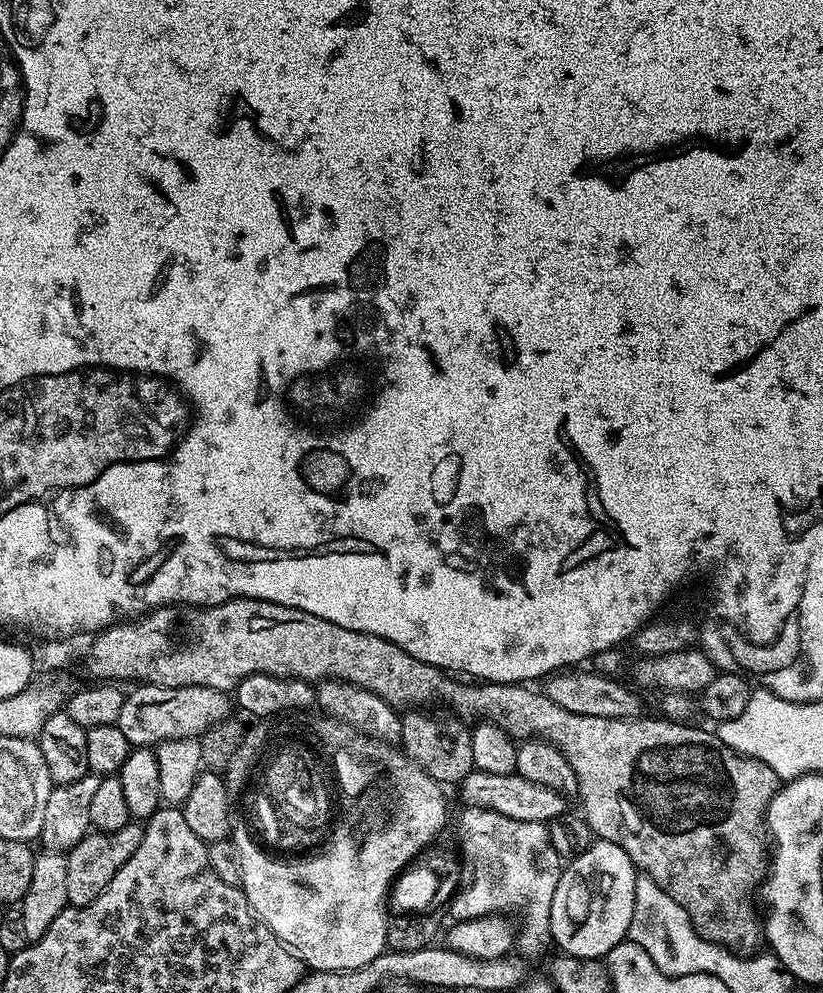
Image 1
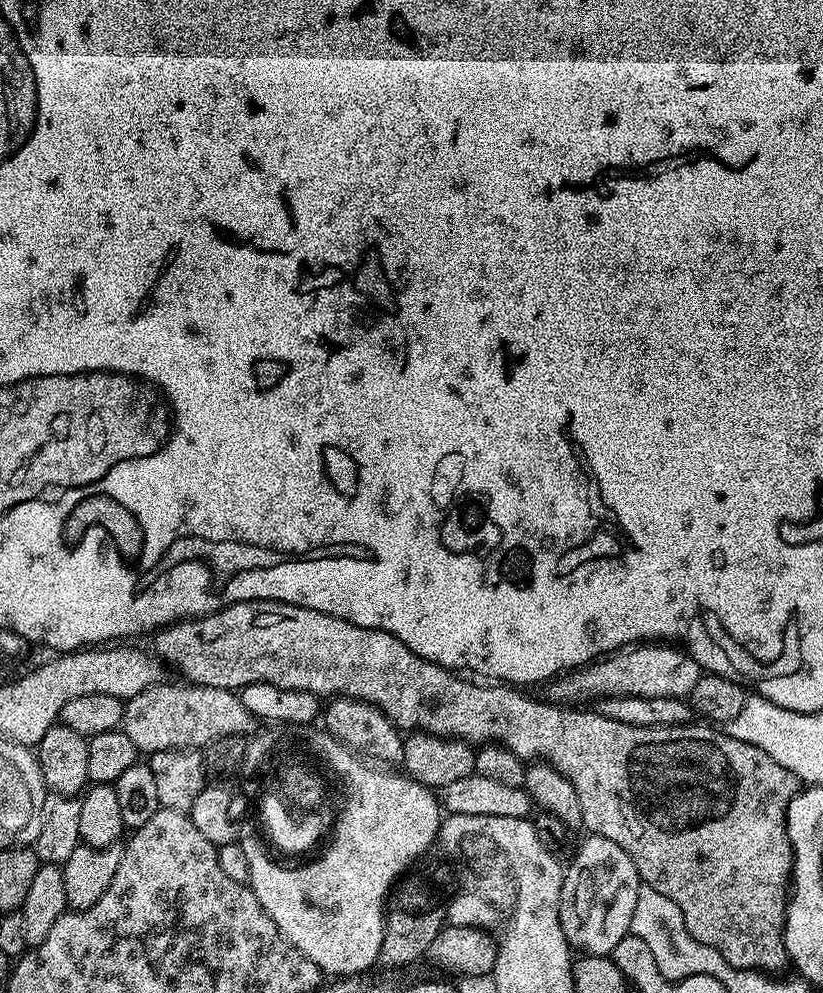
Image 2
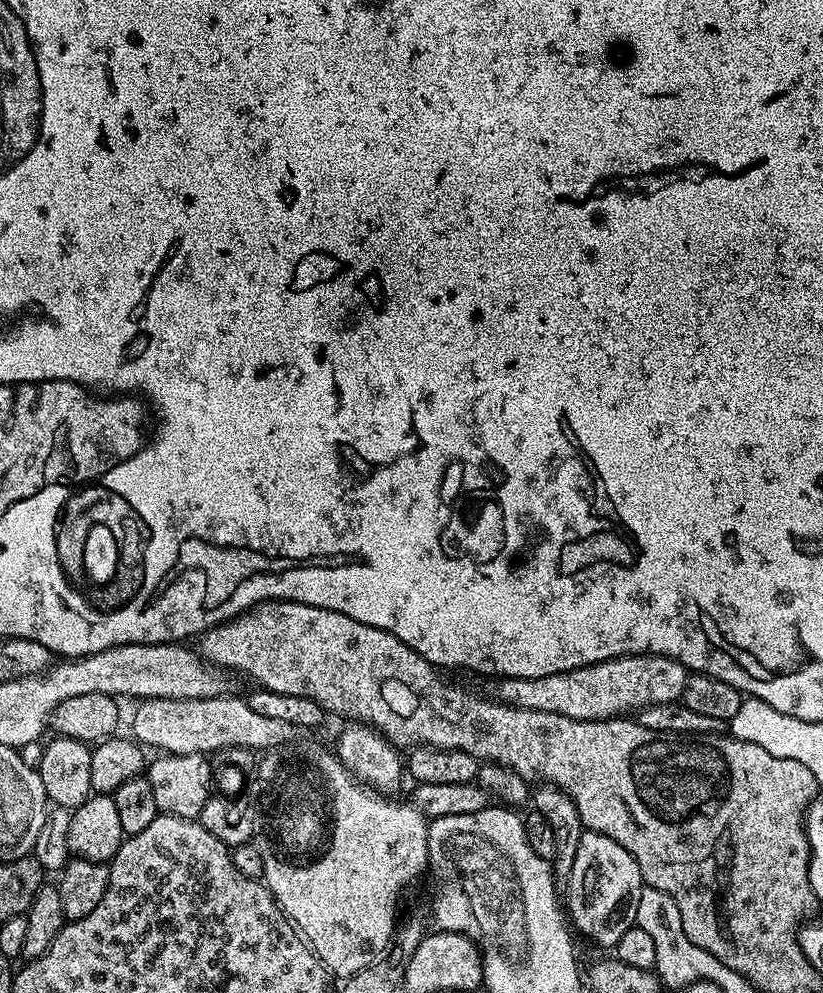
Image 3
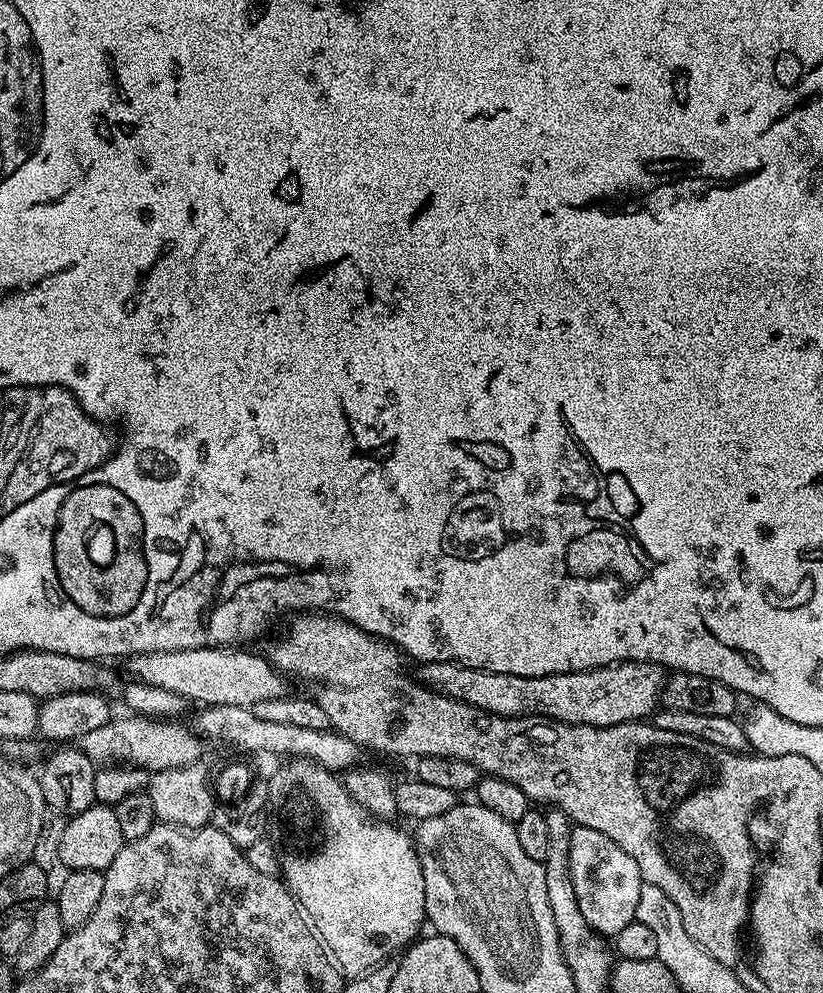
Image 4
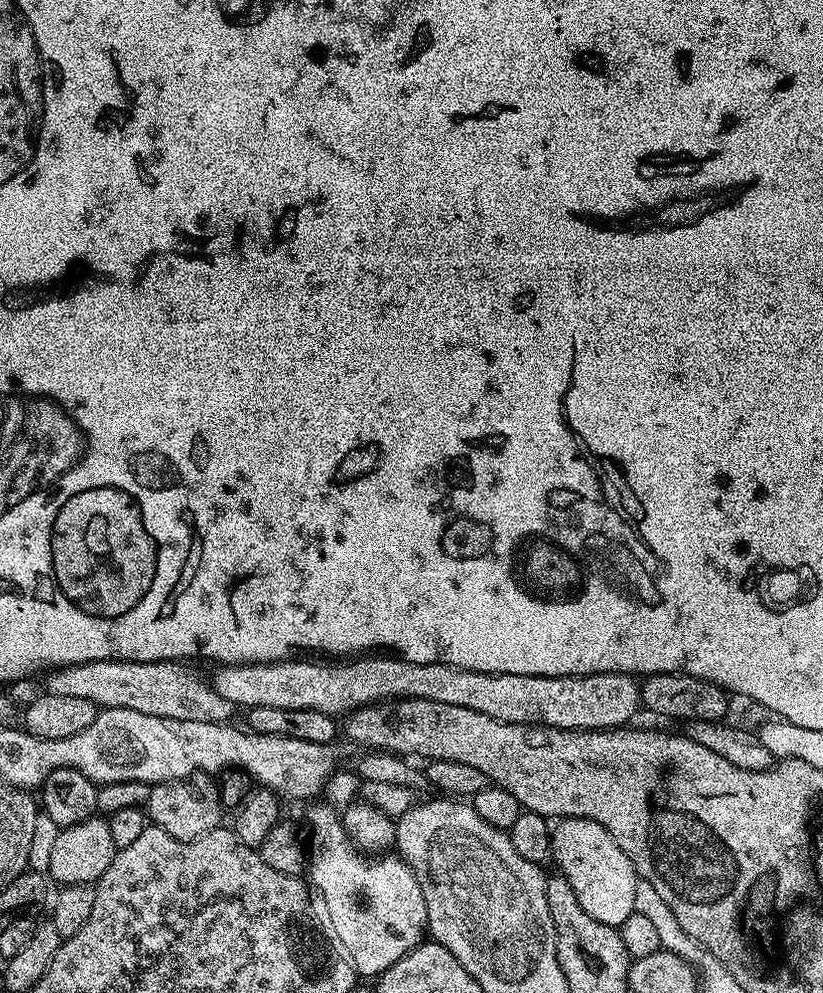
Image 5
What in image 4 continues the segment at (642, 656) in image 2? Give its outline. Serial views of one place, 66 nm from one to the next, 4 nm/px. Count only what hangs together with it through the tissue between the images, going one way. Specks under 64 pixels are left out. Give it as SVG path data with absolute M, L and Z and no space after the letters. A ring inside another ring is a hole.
M430 660L419 665L420 683L446 698L478 706L499 716L541 716L547 720L557 720L563 724L585 724L601 728L615 724L630 724L643 721L657 711L661 703L666 683L666 670L660 664L643 664L637 660L625 660L618 664L591 668L581 672L550 674L549 676L519 676L518 674L498 674L481 668L471 668L465 664Z

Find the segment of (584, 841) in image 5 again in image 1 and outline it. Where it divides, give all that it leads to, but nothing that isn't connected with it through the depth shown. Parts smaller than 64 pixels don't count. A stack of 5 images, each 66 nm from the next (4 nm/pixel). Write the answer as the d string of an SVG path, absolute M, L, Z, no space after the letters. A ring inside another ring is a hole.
M596 838L583 854L576 857L561 871L558 890L554 890L554 902L550 906L551 943L560 947L566 956L583 960L599 960L607 957L618 942L622 942L630 930L630 918L634 918L634 890L638 869L632 863L630 854L614 842Z

